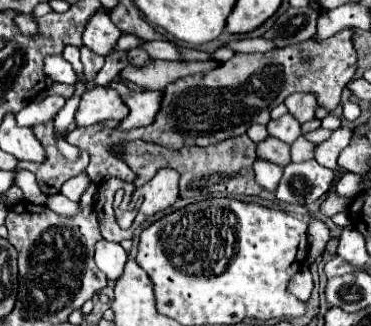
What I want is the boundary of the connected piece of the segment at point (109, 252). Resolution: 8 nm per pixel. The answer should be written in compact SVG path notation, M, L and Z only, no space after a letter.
M101 239L95 247L95 263L107 275L107 279L117 281L121 277L125 263L127 263L127 253L119 243Z

